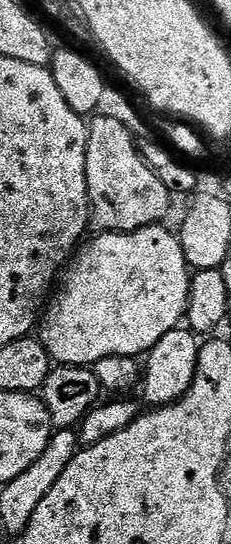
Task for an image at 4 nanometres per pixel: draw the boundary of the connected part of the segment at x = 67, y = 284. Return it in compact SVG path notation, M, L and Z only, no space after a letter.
M155 225L139 231L107 231L95 236L90 244L87 242L81 248L80 254L61 276L53 296L54 304L52 299L40 319L42 344L58 365L84 367L109 355L145 356L164 333L177 328L186 317L192 268L174 231L170 232L166 225Z

